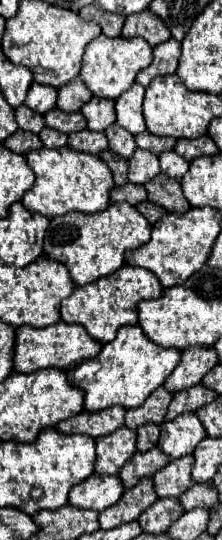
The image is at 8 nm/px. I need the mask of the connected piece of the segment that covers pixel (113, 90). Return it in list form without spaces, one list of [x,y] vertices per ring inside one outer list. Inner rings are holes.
[[[101,34],[85,46],[83,66],[79,76],[93,96],[115,100],[117,96],[121,96],[125,90],[133,86],[137,72],[147,68],[151,60],[153,60],[151,46],[143,38],[127,40],[127,38],[107,38],[105,34]]]

